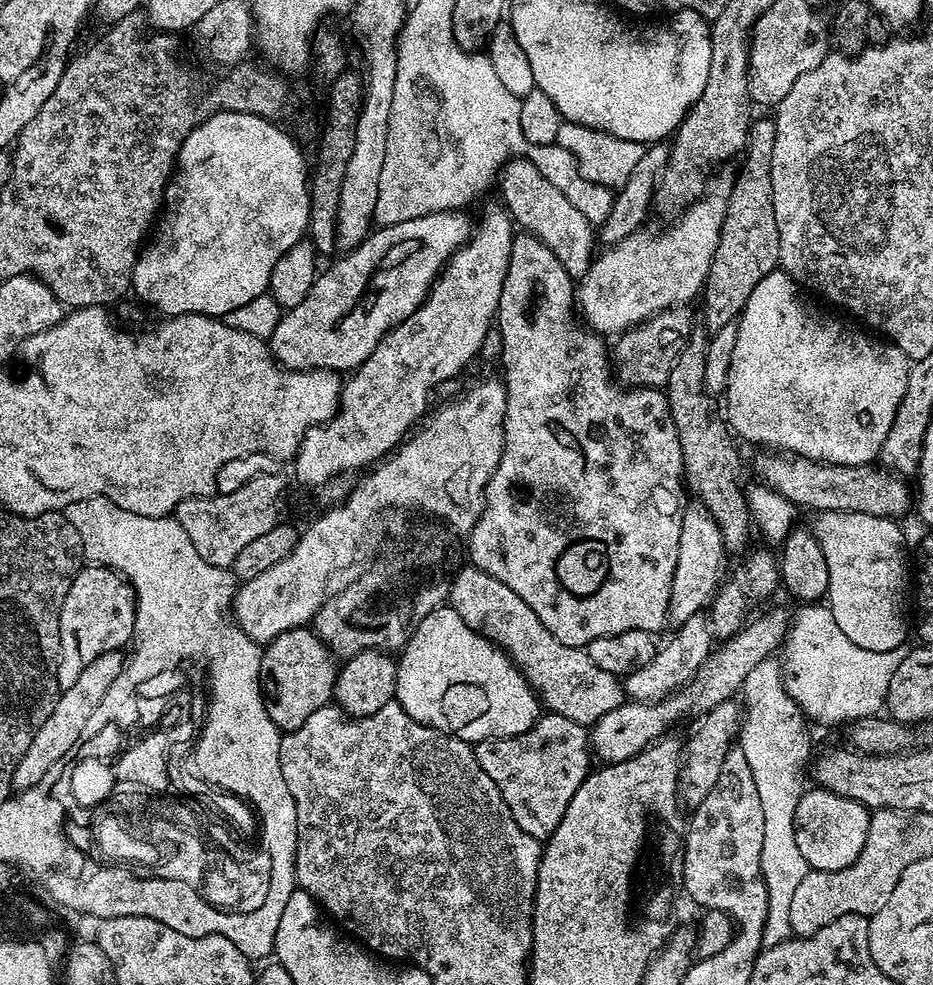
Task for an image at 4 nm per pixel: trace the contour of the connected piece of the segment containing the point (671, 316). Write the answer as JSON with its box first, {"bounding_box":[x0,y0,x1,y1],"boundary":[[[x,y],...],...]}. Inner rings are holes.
{"bounding_box":[614,307,694,389],"boundary":[[[687,307],[669,308],[657,316],[644,321],[643,324],[623,333],[615,341],[614,356],[620,359],[624,367],[624,376],[629,385],[638,388],[663,389],[668,383],[668,375],[682,350],[686,350],[688,339],[692,336],[694,325]]]}

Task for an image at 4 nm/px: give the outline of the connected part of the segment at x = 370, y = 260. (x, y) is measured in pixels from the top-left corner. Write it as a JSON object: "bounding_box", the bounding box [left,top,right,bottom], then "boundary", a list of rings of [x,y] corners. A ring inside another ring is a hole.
{"bounding_box":[270,210,474,374],"boundary":[[[464,210],[431,212],[422,218],[410,218],[410,222],[385,224],[377,227],[357,248],[345,251],[341,260],[334,261],[325,272],[323,269],[317,275],[306,298],[281,315],[270,338],[276,361],[295,372],[313,372],[321,368],[327,372],[348,374],[359,368],[391,328],[397,328],[424,305],[445,264],[468,243],[474,232],[474,220],[468,214]]]}

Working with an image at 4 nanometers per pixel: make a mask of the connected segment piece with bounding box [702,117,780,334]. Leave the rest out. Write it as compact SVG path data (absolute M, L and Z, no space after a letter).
M760 117L755 119L752 124L749 125L748 130L748 143L745 144L745 151L743 158L744 162L742 168L736 178L736 182L731 185L728 196L727 214L724 216L723 228L720 231L720 242L718 250L715 251L714 262L711 263L710 274L707 276L707 282L704 286L702 293L702 301L704 300L704 320L706 322L705 329L709 333L715 333L726 325L731 325L742 312L742 300L748 299L750 294L753 293L754 287L758 286L758 283L762 282L764 278L768 277L772 272L777 271L780 265L780 243L778 242L778 226L776 222L776 215L774 214L774 200L773 200L773 188L772 188L772 176L771 176L771 160L772 150L774 148L774 138L776 137L776 124L773 119L768 120Z

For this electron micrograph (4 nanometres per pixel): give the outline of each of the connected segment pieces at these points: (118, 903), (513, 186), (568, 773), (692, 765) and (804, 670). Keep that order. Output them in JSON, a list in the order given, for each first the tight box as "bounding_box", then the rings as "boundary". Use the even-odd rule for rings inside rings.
[{"bounding_box":[112,880,286,962],"boundary":[[[124,880],[124,884],[120,884],[120,892],[112,892],[112,908],[116,908],[116,912],[121,912],[124,916],[140,916],[143,912],[152,912],[152,918],[170,926],[170,930],[178,930],[178,934],[186,934],[190,938],[202,938],[210,934],[225,936],[252,962],[273,955],[278,921],[282,919],[282,910],[286,910],[286,905],[281,902],[269,902],[264,904],[261,911],[253,912],[251,917],[220,916],[220,912],[208,912],[208,908],[204,908],[204,904],[200,904],[200,900],[196,900],[196,896],[192,896],[184,884],[150,884],[140,888],[137,883]],[[120,892],[128,892],[128,896],[136,892],[136,896],[132,896],[136,904],[132,904],[132,900],[124,900]],[[128,904],[132,904],[132,908],[128,908]]]},{"bounding_box":[499,158,598,278],"boundary":[[[523,158],[509,159],[508,163],[499,169],[500,172],[500,196],[504,199],[503,207],[517,225],[520,224],[525,233],[536,236],[549,250],[562,262],[562,266],[574,278],[583,278],[591,267],[594,259],[592,247],[597,247],[598,236],[594,226],[578,210],[578,206],[570,203],[570,198],[554,186],[537,170],[530,161]]]},{"bounding_box":[474,712,590,841],"boundary":[[[548,712],[541,715],[539,720],[517,736],[498,736],[490,740],[479,741],[474,748],[478,758],[478,766],[494,778],[494,786],[502,794],[514,822],[522,826],[526,834],[530,834],[535,840],[547,841],[554,834],[558,822],[566,814],[566,806],[570,806],[570,798],[584,784],[584,779],[590,775],[588,768],[588,756],[590,758],[590,732],[587,727],[570,718],[562,718],[562,714]]]},{"bounding_box":[680,699,742,809],"boundary":[[[735,699],[724,701],[701,717],[688,744],[686,740],[686,751],[680,766],[680,795],[687,807],[689,804],[689,809],[699,808],[708,799],[718,782],[718,774],[722,774],[722,762],[726,762],[726,754],[737,743],[742,723],[742,708],[736,703]]]},{"bounding_box":[782,602,901,725],"boundary":[[[808,602],[797,608],[791,617],[791,628],[782,647],[784,686],[790,698],[797,703],[809,721],[817,720],[820,724],[847,725],[862,716],[877,715],[885,707],[890,678],[894,678],[894,670],[900,664],[901,653],[894,649],[878,653],[856,646],[842,634],[830,608],[823,603]]]}]

